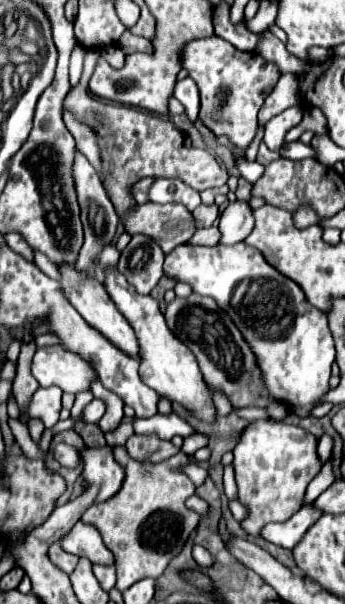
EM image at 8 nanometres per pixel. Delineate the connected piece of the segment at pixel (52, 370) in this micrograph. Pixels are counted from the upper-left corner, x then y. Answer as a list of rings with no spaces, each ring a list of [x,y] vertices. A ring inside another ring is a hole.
[[[38,347],[32,359],[32,375],[42,387],[58,385],[64,393],[90,389],[96,373],[90,365],[64,347]]]

